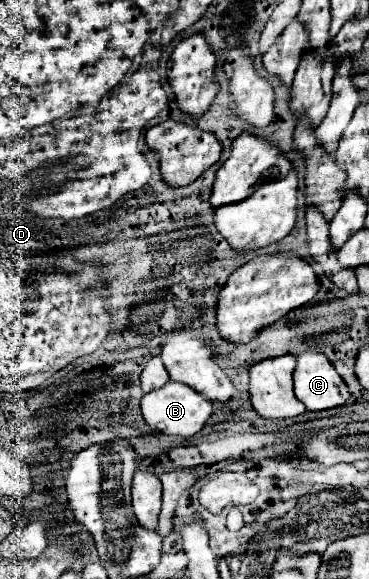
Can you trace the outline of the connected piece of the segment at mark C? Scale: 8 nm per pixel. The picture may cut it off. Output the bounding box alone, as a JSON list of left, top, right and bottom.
[293,350,351,410]

